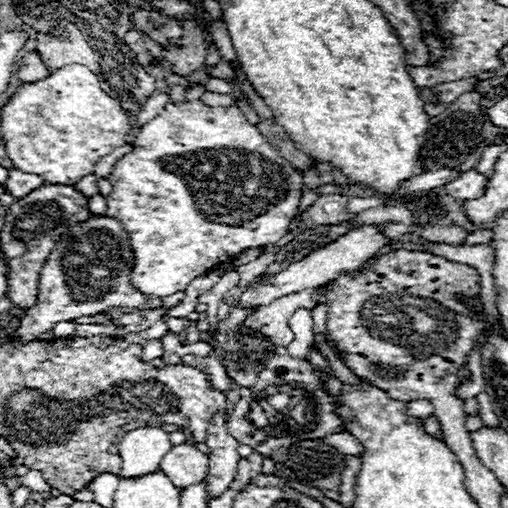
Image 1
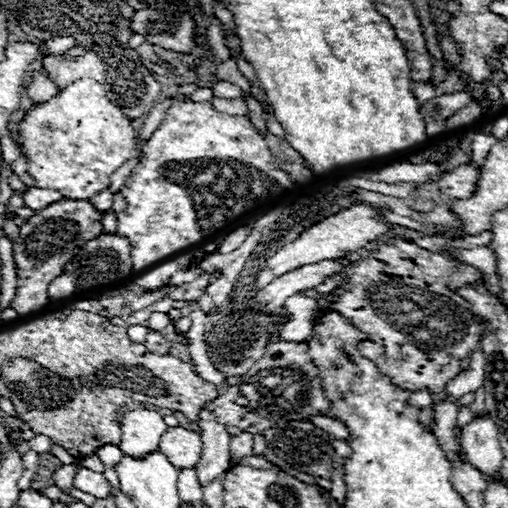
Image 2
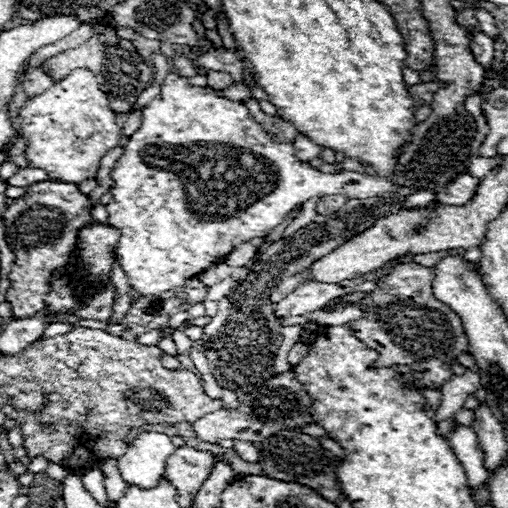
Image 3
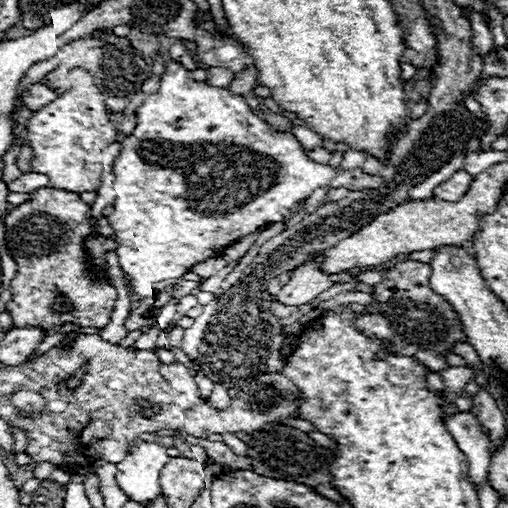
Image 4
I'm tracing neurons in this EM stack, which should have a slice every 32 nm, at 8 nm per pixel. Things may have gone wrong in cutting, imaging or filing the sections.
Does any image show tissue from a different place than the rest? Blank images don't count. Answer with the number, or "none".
none

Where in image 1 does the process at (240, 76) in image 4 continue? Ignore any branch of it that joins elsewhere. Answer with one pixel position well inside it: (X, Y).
(214, 100)

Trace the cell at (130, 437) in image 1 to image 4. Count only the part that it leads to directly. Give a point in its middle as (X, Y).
(140, 476)

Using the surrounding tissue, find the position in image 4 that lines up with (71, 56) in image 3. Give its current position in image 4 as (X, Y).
(67, 52)

